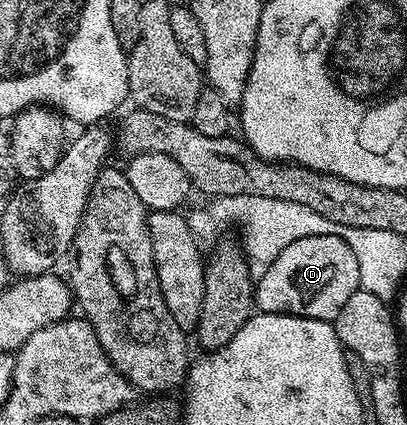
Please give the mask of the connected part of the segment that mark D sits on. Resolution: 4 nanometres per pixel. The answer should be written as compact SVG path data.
M318 234L290 242L290 246L270 262L270 270L255 281L254 304L261 312L335 322L350 294L358 291L361 286L354 250L334 234Z

